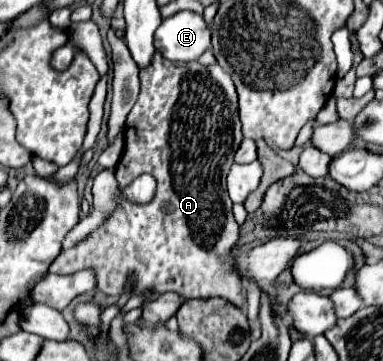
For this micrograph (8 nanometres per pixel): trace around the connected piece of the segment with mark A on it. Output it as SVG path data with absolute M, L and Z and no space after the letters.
M159 52L153 54L153 64L149 64L149 68L139 68L139 80L141 94L125 122L125 150L115 168L115 178L123 188L139 174L147 172L157 180L155 198L149 204L119 202L119 208L107 218L107 222L77 246L63 250L53 260L49 272L73 274L89 268L97 276L97 288L109 296L119 296L127 276L135 274L135 294L153 288L155 292L175 292L185 300L223 296L235 306L241 306L245 300L241 296L241 276L233 272L233 258L227 256L239 238L239 224L233 218L225 184L233 164L233 154L241 144L235 84L219 64L175 64L165 60Z

